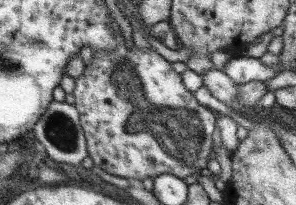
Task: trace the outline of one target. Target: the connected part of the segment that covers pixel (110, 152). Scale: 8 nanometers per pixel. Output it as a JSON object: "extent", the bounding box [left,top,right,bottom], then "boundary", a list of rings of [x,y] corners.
{"extent":[72,21,218,183],"boundary":[[[116,21],[112,22],[112,29],[114,32],[114,39],[116,40],[116,47],[112,51],[106,51],[103,49],[93,51],[91,64],[87,65],[84,69],[83,75],[76,79],[76,85],[72,92],[74,94],[73,98],[75,98],[74,107],[80,114],[80,124],[84,130],[88,155],[91,156],[95,166],[98,168],[109,172],[109,174],[127,178],[135,183],[138,183],[144,178],[155,179],[160,174],[172,174],[185,179],[187,176],[201,172],[201,170],[207,166],[207,162],[209,162],[209,154],[211,154],[214,149],[211,136],[213,136],[213,132],[215,132],[215,123],[218,114],[209,107],[199,104],[197,99],[195,99],[195,95],[193,95],[193,92],[185,89],[185,85],[183,85],[183,81],[181,81],[181,75],[177,73],[171,67],[171,63],[163,56],[159,55],[155,49],[141,49],[135,45],[133,45],[132,48],[129,48],[125,43],[125,38],[121,33],[121,28]]]}

